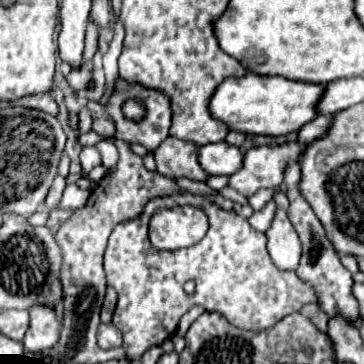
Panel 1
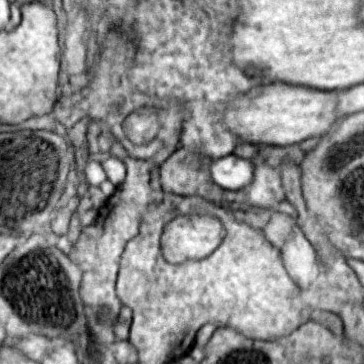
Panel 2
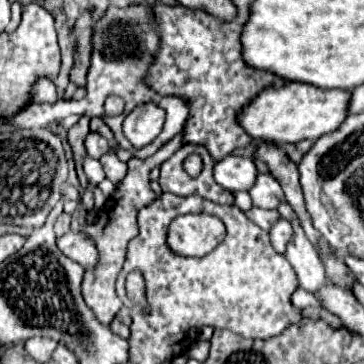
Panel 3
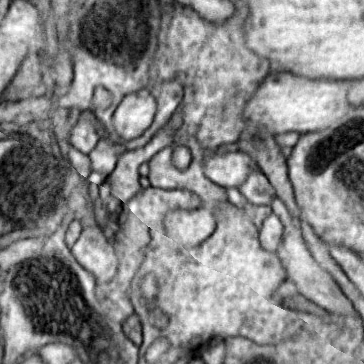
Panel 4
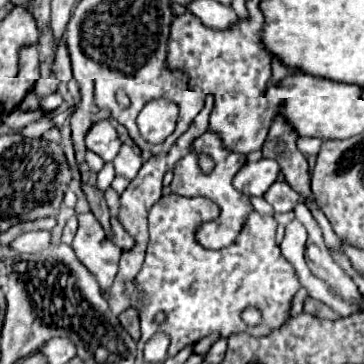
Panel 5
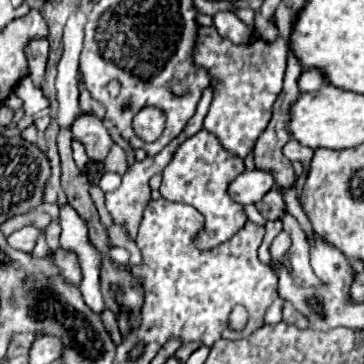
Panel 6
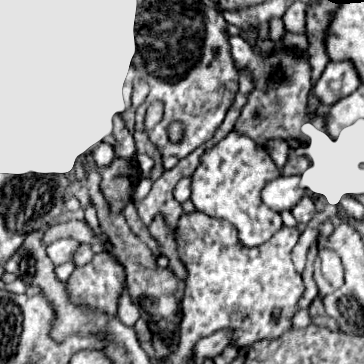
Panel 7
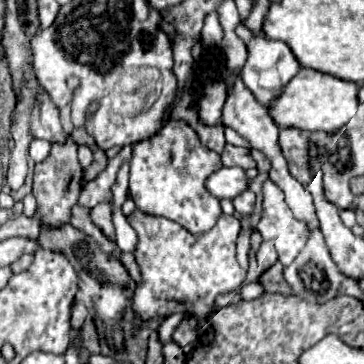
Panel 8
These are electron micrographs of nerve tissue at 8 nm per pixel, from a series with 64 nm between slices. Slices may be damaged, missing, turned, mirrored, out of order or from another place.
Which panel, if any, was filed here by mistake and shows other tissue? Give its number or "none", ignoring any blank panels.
none

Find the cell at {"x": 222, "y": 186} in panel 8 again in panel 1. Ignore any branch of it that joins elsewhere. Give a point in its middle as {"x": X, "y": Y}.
{"x": 217, "y": 159}

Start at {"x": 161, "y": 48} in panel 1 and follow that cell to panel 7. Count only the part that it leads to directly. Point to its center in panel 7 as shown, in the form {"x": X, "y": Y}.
{"x": 276, "y": 110}

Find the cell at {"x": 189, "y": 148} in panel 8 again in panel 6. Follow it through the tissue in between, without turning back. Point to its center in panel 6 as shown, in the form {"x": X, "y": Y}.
{"x": 200, "y": 175}

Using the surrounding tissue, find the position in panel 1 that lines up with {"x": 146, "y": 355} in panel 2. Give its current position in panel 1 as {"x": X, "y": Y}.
{"x": 129, "y": 338}

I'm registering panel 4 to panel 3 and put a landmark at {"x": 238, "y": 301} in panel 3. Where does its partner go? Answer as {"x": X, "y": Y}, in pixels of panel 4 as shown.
{"x": 250, "y": 307}

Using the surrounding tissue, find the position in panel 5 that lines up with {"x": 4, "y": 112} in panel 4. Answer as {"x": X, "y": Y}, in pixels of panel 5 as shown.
{"x": 26, "y": 119}

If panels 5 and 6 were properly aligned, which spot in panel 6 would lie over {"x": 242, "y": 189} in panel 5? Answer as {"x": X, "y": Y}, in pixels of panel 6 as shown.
{"x": 230, "y": 196}

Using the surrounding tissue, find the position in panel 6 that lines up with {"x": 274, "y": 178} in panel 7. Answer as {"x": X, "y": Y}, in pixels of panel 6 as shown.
{"x": 246, "y": 173}

